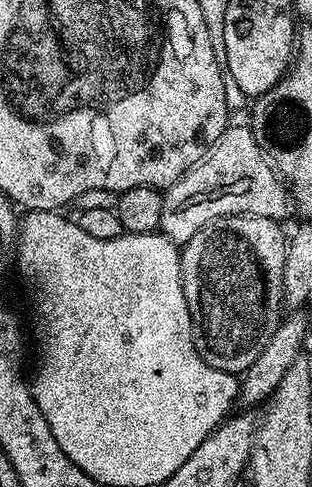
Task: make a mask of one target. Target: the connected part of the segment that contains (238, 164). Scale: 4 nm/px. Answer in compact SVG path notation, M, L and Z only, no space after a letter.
M230 125L208 150L208 158L195 163L163 192L158 231L173 243L183 245L198 233L198 229L224 215L257 215L284 221L288 211L290 215L290 196L285 184L261 151L251 126Z

